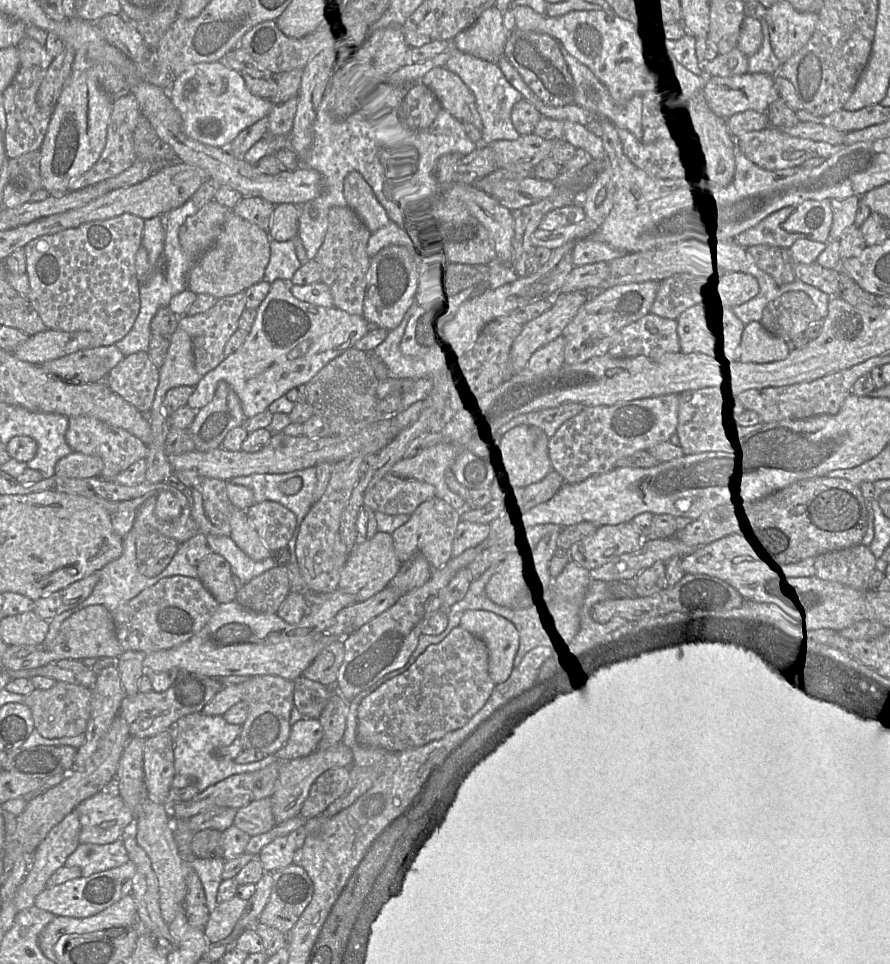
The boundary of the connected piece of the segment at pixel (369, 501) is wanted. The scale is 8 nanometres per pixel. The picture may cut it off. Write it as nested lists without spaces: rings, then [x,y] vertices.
[[[387,473],[367,492],[364,504],[374,512],[411,515],[422,502],[433,497],[433,485]]]

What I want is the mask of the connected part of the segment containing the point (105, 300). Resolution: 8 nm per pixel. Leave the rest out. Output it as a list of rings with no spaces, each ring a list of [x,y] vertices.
[[[124,213],[105,220],[87,222],[78,227],[65,229],[55,234],[43,235],[25,245],[23,249],[26,254],[26,273],[30,283],[30,292],[27,299],[48,329],[67,332],[88,331],[95,338],[102,340],[102,346],[115,344],[128,334],[140,311],[140,285],[136,277],[135,259],[138,249],[142,246],[144,222],[145,220],[139,216]]]

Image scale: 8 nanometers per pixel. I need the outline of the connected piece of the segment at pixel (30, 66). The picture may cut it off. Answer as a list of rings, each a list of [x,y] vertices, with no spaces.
[[[29,36],[23,38],[16,47],[20,57],[19,69],[2,94],[7,122],[4,133],[5,151],[10,159],[40,149],[54,112],[51,106],[40,108],[36,103],[36,93],[54,58],[45,46]]]

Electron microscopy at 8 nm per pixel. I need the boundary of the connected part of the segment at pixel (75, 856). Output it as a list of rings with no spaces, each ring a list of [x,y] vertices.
[[[123,838],[113,843],[79,844],[65,862],[67,867],[78,867],[82,877],[117,868],[129,860]]]

